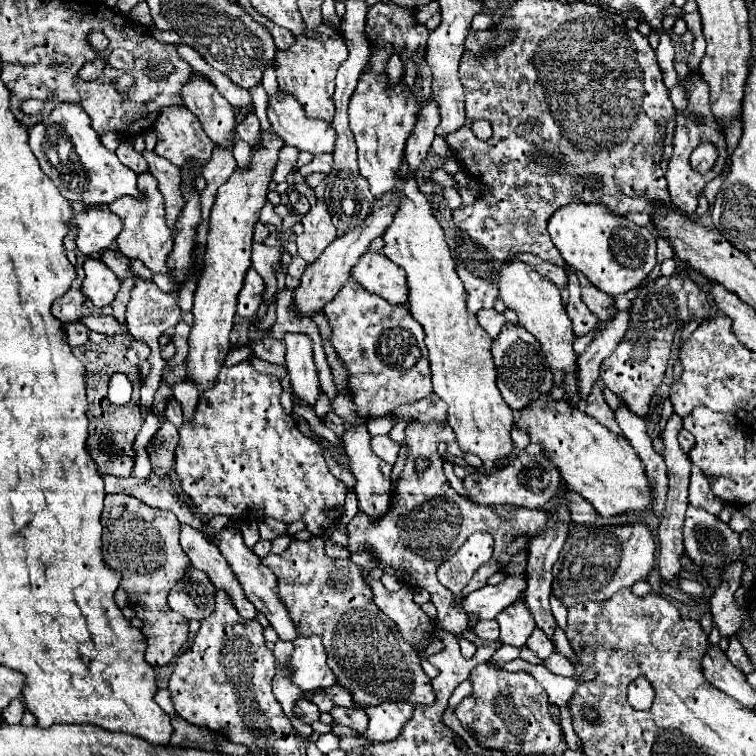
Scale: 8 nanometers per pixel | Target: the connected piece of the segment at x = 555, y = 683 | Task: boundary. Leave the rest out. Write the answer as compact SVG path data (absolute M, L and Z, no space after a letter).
M521 658L507 662L503 668L508 672L527 671L542 684L542 688L546 690L550 702L556 704L556 706L560 706L560 718L562 718L560 724L562 724L562 728L564 728L564 732L566 732L568 748L578 750L578 748L580 748L580 740L576 738L576 734L574 734L574 730L572 730L572 722L570 722L570 714L568 714L568 700L570 700L570 696L574 694L576 682L574 682L572 678L556 676L556 674L552 674L550 670L544 668L543 665L531 664Z

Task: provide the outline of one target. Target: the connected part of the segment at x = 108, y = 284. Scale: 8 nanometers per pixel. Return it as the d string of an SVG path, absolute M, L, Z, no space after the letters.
M86 258L84 272L86 276L82 282L82 290L92 300L92 304L98 308L112 304L116 292L120 290L118 276L108 266L104 266L100 258Z

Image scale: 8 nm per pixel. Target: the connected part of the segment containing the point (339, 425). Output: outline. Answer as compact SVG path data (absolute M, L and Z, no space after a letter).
M328 412L326 416L324 416L324 424L328 426L328 428L332 428L334 432L336 432L336 436L338 438L342 438L342 432L344 432L344 422L334 414L334 412Z

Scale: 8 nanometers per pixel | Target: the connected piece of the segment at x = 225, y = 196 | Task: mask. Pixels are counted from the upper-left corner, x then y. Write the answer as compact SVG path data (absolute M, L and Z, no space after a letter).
M262 132L260 150L252 152L252 164L246 172L236 170L216 194L216 202L210 212L210 228L208 228L208 244L204 256L204 270L198 280L198 288L194 292L194 326L188 338L190 352L186 358L188 380L198 388L200 396L204 390L210 390L216 384L216 374L224 366L224 358L230 350L230 332L234 326L234 314L238 304L238 292L242 290L242 282L246 270L250 268L252 254L252 232L254 224L260 218L260 208L266 202L268 184L272 180L272 170L278 160L278 150L284 142L270 132Z

